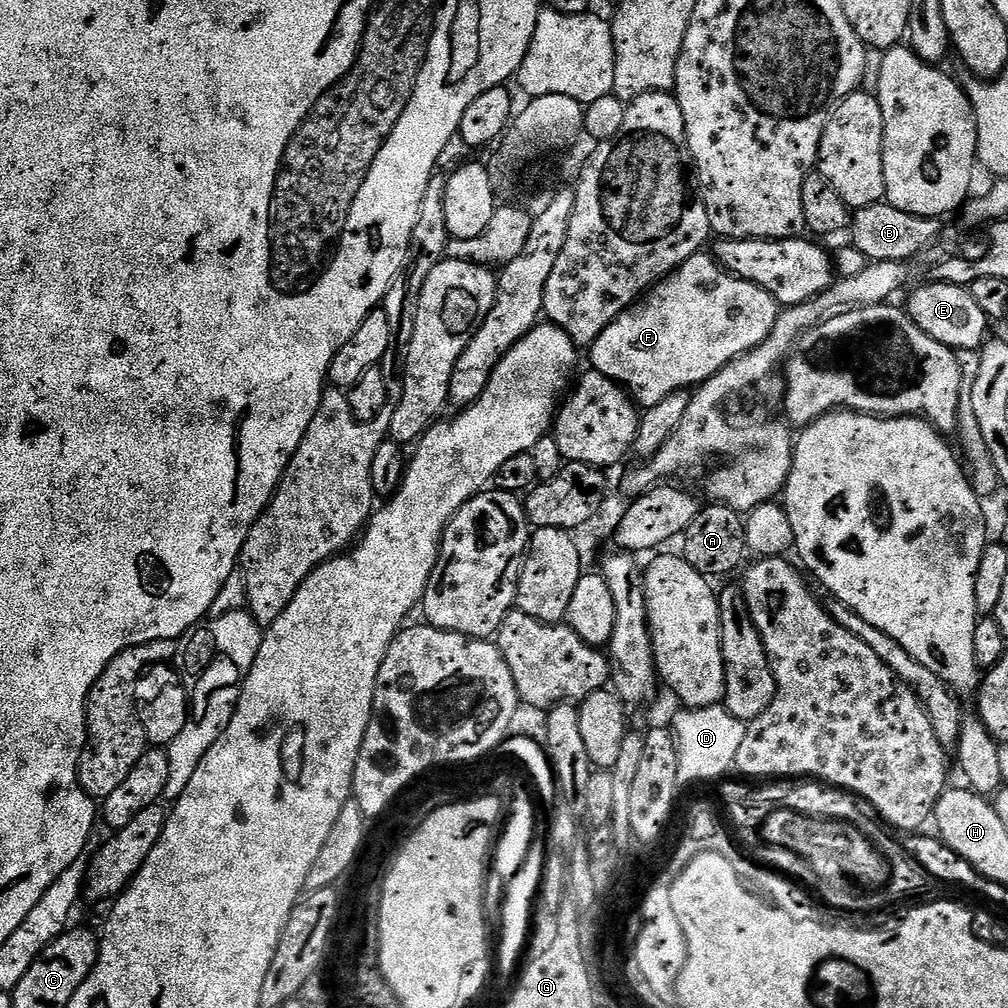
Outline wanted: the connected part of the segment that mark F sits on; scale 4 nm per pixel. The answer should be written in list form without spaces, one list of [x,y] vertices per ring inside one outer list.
[[[701,250],[692,256],[686,263],[675,268],[672,272],[669,272],[659,284],[655,285],[641,299],[639,302],[627,308],[622,315],[619,316],[614,322],[610,322],[610,326],[606,326],[606,330],[602,330],[602,334],[598,334],[598,338],[590,346],[590,352],[592,352],[592,364],[591,367],[595,371],[600,372],[606,378],[610,378],[615,384],[623,386],[634,397],[637,405],[649,408],[654,406],[658,402],[662,402],[662,398],[666,398],[666,394],[674,394],[681,390],[691,389],[693,386],[699,386],[704,381],[715,376],[716,373],[721,372],[729,362],[736,360],[739,356],[743,356],[744,353],[749,352],[750,349],[758,347],[763,340],[770,334],[770,330],[774,330],[774,322],[776,317],[780,315],[782,308],[781,305],[776,303],[776,299],[770,294],[766,294],[766,290],[762,290],[758,286],[754,286],[748,280],[743,280],[737,276],[732,275],[731,272],[727,272],[722,267],[719,260],[715,255],[709,254],[707,251]]]

